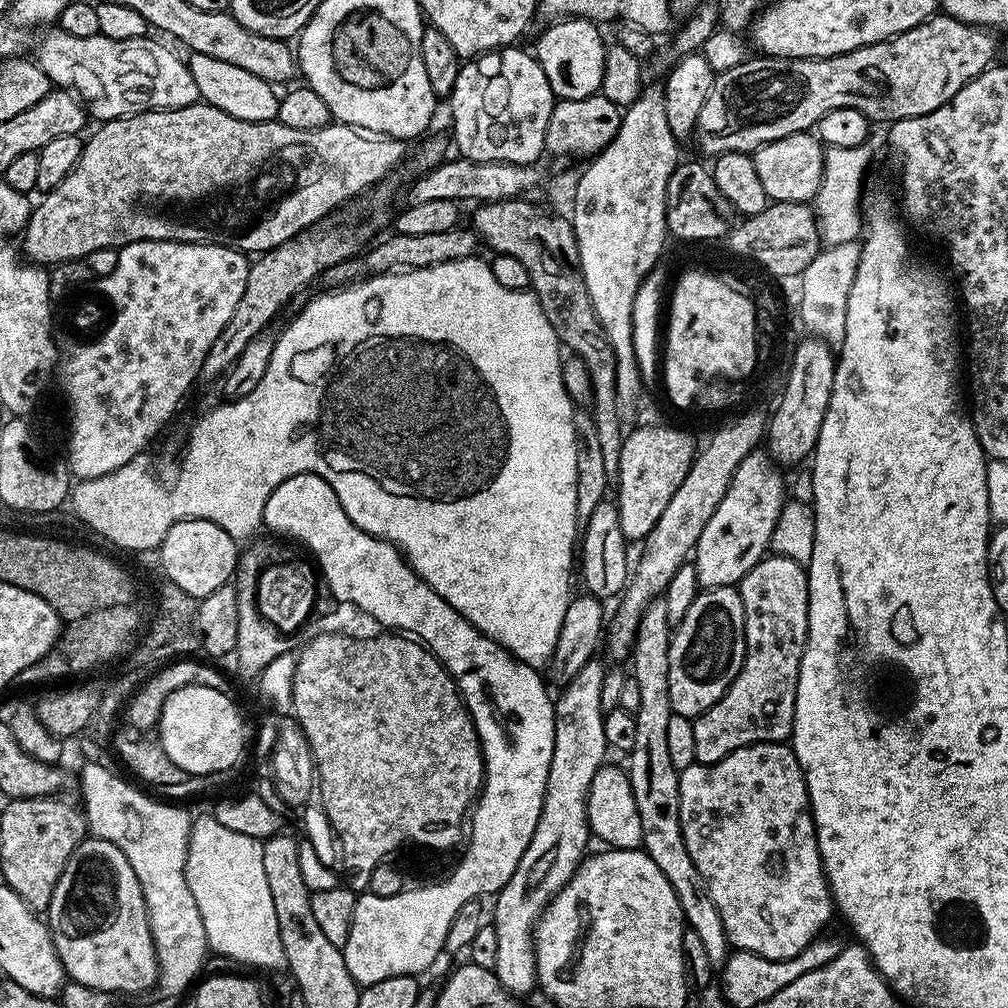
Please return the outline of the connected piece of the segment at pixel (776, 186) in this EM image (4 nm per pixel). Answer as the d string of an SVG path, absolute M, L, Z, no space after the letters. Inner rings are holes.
M806 131L786 134L786 138L778 138L774 142L763 144L751 153L754 170L758 170L762 190L766 190L769 201L799 204L815 201L824 169L824 150L825 145L820 143L819 136Z

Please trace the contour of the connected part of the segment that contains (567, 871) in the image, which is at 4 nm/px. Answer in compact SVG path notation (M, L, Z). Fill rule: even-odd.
M593 658L578 670L578 674L574 674L569 684L563 685L561 692L564 693L555 697L554 754L550 758L542 814L538 826L534 826L534 838L530 838L530 846L526 846L526 854L522 854L522 862L518 862L514 874L510 874L510 882L495 893L498 906L495 907L492 925L498 934L498 962L494 971L504 989L517 998L525 998L538 988L532 932L540 915L562 886L570 882L576 867L589 851L587 798L595 774L606 764L604 755L610 752L601 701L605 671L606 664L600 658Z

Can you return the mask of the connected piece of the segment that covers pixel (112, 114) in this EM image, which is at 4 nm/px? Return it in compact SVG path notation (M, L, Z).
M59 26L45 32L48 33L45 34L40 49L34 53L36 63L52 79L53 85L75 93L86 105L89 117L96 119L97 116L97 121L117 120L123 116L136 116L140 112L185 108L201 99L189 65L184 60L180 61L166 45L152 40L153 38L106 38L102 35L74 38L74 34L66 34Z

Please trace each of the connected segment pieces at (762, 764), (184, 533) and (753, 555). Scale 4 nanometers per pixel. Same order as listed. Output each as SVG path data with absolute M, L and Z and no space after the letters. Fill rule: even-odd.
M784 742L751 744L734 750L729 756L713 764L695 763L683 769L680 772L680 817L686 850L690 850L690 858L694 858L694 866L698 866L698 874L702 874L706 882L706 890L710 890L710 898L714 898L714 906L718 906L718 914L722 914L722 926L726 926L729 945L733 949L760 956L764 960L796 960L799 952L807 950L808 943L827 926L828 919L834 916L832 891L828 888L828 880L824 876L816 827L812 821L812 807L808 801L808 783L804 780L804 771L798 762L796 751Z
M180 520L166 534L158 549L160 564L167 579L174 586L186 590L186 594L203 598L214 594L218 586L229 583L235 577L238 542L222 526L209 520Z
M764 450L751 452L742 458L738 470L734 470L734 478L722 502L718 502L696 543L694 563L701 589L739 585L740 579L764 559L770 548L772 531L786 503L786 476L784 480L779 471L783 472Z

